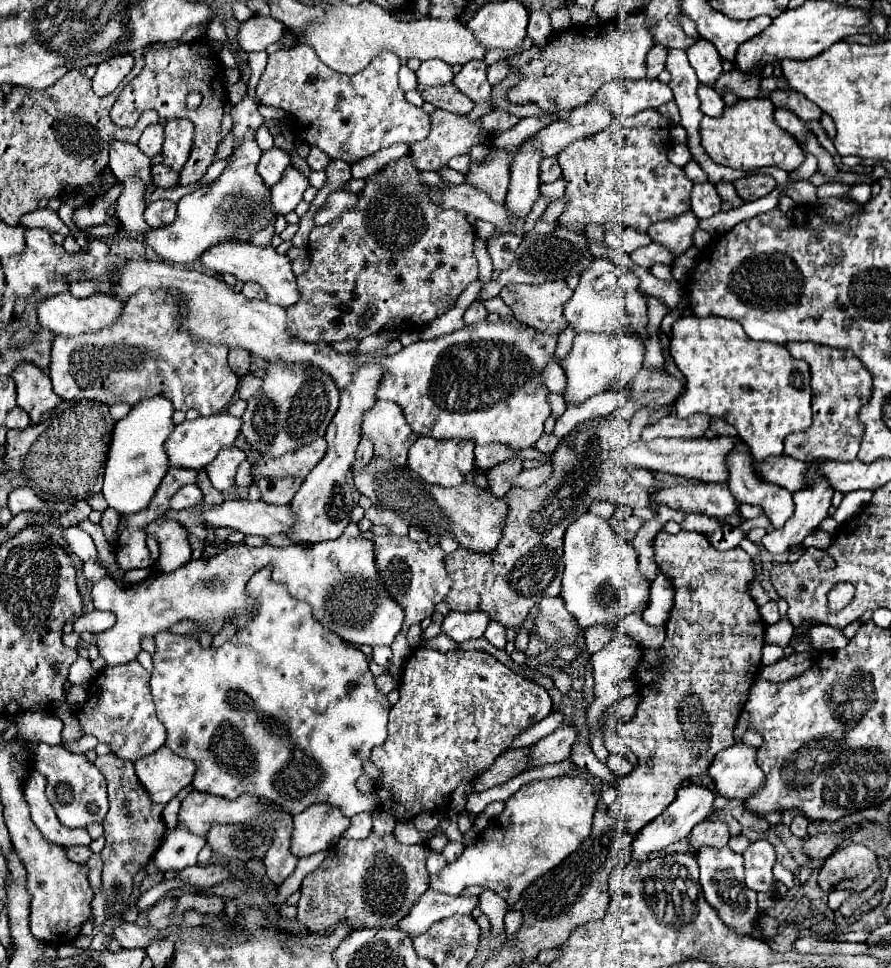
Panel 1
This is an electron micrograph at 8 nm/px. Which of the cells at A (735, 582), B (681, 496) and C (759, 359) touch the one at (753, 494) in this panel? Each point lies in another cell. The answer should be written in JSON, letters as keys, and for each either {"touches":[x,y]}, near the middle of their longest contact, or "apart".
{"A":"apart","B":{"touches":[731,494]},"C":{"touches":[748,448]}}

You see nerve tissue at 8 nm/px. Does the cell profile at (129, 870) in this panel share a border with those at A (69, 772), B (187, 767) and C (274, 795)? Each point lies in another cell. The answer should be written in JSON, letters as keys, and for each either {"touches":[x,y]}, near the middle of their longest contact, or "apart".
{"A":{"touches":[106,789]},"B":{"touches":[145,788]},"C":"apart"}

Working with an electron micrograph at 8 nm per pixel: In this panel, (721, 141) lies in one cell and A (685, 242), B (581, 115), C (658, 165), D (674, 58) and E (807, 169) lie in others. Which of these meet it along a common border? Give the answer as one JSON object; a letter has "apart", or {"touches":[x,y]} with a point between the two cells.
{"A":"apart","B":"apart","C":"apart","D":{"touches":[709,155]},"E":{"touches":[801,164]}}

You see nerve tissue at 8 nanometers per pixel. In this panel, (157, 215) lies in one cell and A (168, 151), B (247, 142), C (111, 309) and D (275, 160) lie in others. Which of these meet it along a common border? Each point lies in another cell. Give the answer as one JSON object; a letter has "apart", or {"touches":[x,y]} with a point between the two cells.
{"A":"apart","B":{"touches":[170,223]},"C":"apart","D":"apart"}

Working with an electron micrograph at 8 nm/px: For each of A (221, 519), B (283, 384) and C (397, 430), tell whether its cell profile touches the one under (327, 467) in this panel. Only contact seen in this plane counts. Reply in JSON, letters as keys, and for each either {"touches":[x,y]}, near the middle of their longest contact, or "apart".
{"A":{"touches":[294,516]},"B":{"touches":[333,416]},"C":{"touches":[362,415]}}

